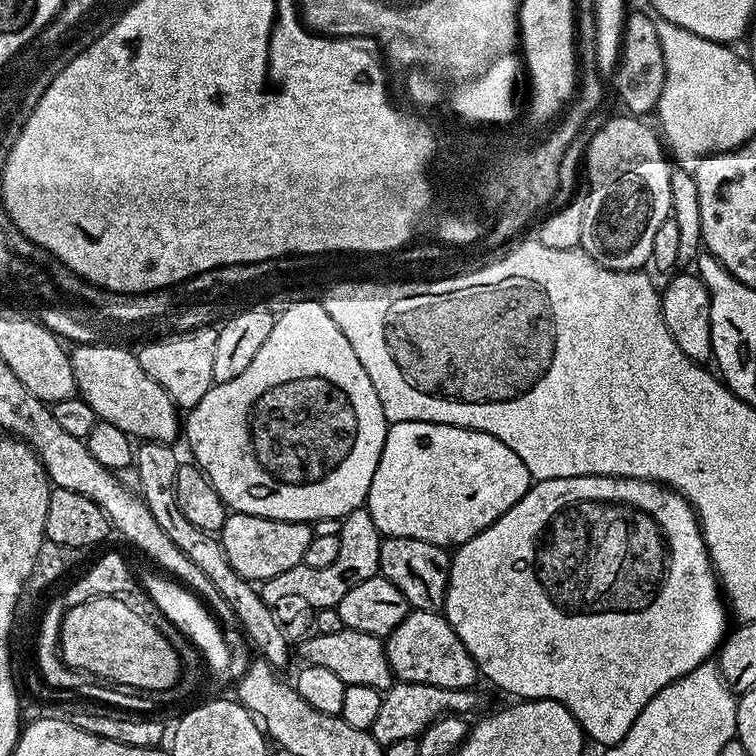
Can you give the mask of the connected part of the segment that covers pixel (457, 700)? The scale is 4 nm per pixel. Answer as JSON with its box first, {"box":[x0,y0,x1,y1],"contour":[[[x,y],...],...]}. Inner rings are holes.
{"box":[371,683,476,745],"contour":[[[393,683],[382,695],[382,706],[378,706],[378,718],[374,718],[371,733],[379,744],[389,745],[398,738],[419,737],[421,732],[440,716],[469,714],[476,708],[476,696],[472,688],[443,688],[425,684]]]}

